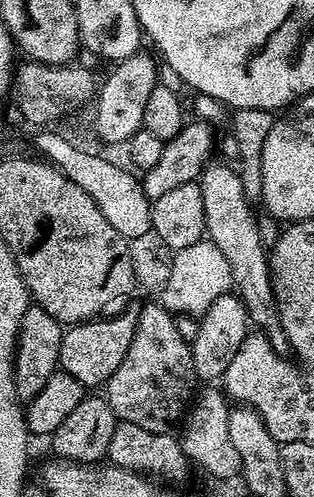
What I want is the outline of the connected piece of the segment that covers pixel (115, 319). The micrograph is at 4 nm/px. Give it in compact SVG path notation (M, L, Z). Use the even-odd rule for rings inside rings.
M134 306L111 315L89 319L86 323L73 323L62 337L59 370L70 373L70 377L74 377L74 381L78 381L86 389L103 388L114 369L122 365L122 357L126 357L126 349L133 340L140 312ZM108 317L109 319L104 319Z

